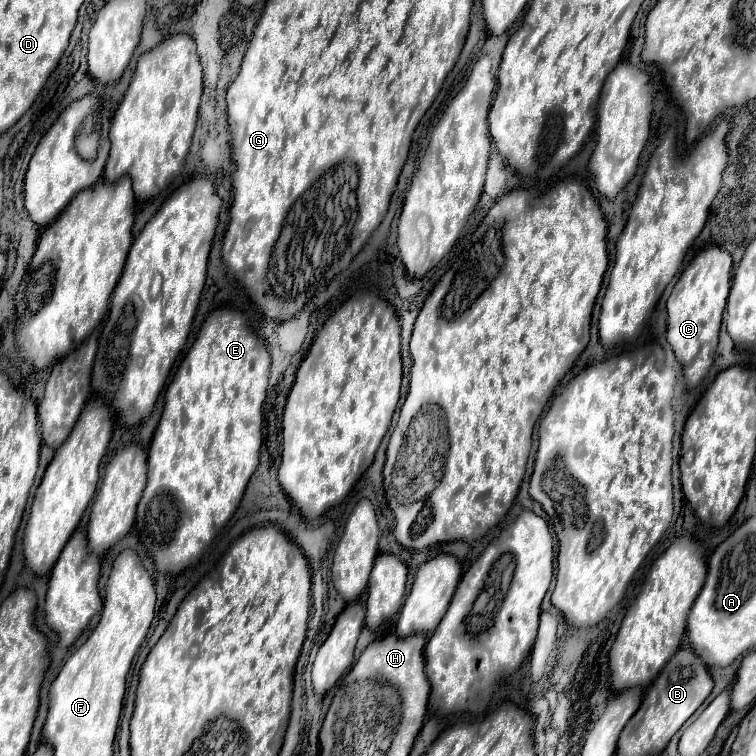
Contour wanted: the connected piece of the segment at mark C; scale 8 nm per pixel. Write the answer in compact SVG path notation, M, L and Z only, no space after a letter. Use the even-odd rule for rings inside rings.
M708 246L700 250L692 262L684 268L678 278L670 298L668 298L668 330L666 340L674 350L676 360L684 368L684 378L688 388L694 388L708 372L718 346L718 330L722 322L722 312L726 308L726 298L730 292L732 278L732 256L720 246Z

